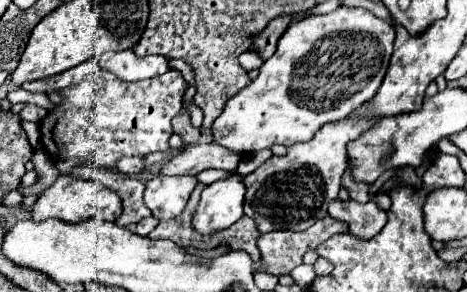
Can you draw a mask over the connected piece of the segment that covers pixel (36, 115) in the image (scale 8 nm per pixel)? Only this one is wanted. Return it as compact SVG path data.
M26 104L24 106L24 110L20 112L20 116L22 116L22 120L28 120L28 122L40 122L44 116L46 116L48 112L46 110L42 110L42 108L38 108L38 106L34 106L34 104Z

